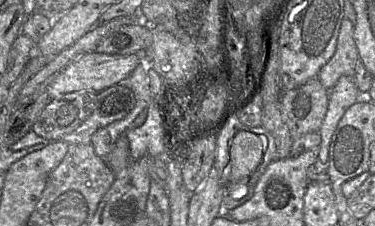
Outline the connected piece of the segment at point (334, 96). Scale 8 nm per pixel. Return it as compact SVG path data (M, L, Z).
M349 76L340 77L339 80L337 81L336 85L329 91L328 109L327 109L325 118L322 122L321 128L319 130L319 133L320 133L320 136L321 136L321 144L320 144L319 149L318 149L318 164L326 165L326 171L327 171L327 163L329 161L329 148L330 148L330 144L331 144L333 134L334 134L334 132L337 128L339 121L341 120L341 118L343 117L345 112L353 104L355 104L357 102L358 94L359 94L359 89L356 85L355 77L349 77Z

